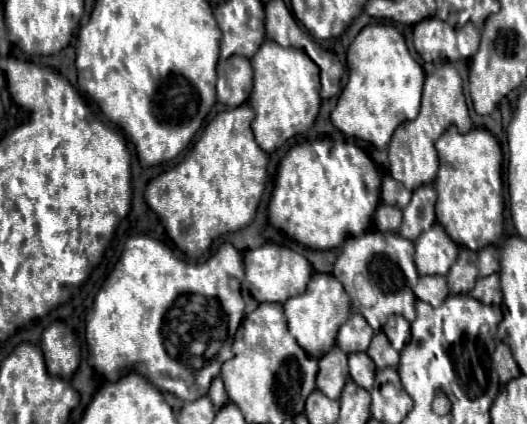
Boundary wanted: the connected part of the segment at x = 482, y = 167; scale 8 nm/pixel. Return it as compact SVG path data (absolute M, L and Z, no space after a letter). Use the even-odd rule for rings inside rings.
M471 129L463 135L447 131L439 137L435 147L441 163L434 183L436 220L461 247L479 251L497 243L503 235L503 153L497 139L485 129Z

